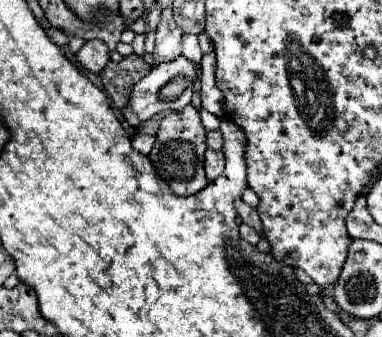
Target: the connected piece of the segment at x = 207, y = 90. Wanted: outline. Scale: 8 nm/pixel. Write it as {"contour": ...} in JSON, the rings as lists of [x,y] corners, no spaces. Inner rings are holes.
{"contour":[[[204,54],[202,56],[202,76],[200,76],[200,84],[202,84],[202,108],[212,112],[218,118],[224,118],[224,110],[222,110],[222,94],[214,82],[214,66],[216,66],[216,54]]]}

